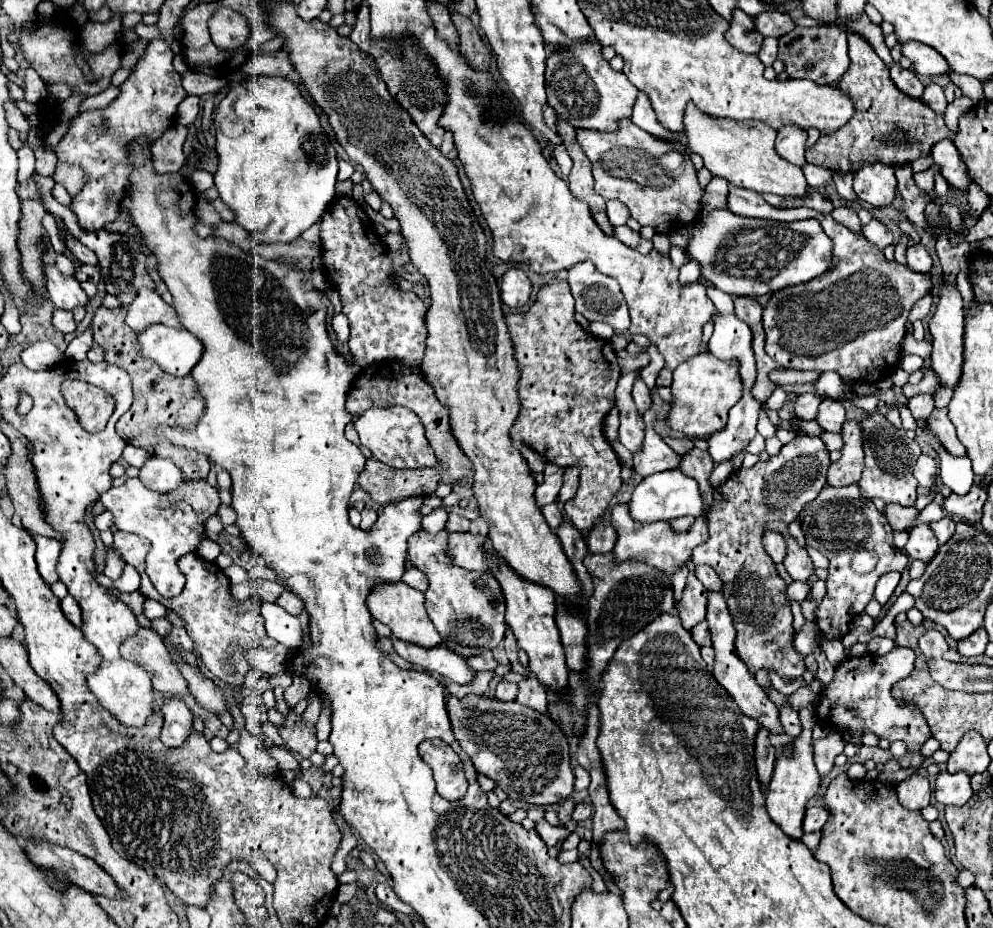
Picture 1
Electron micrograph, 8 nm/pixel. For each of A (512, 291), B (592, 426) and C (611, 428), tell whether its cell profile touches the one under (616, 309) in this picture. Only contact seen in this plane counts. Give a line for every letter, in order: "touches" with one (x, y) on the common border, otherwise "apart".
A: apart
B: touches (571, 294)
C: apart

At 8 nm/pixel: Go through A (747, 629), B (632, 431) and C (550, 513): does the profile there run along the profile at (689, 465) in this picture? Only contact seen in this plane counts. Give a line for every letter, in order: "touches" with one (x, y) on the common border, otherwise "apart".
A: touches (710, 502)
B: apart
C: apart

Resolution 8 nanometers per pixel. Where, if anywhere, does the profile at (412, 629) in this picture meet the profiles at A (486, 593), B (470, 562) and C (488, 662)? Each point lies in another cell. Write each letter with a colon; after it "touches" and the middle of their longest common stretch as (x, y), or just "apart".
A: touches (431, 620)
B: apart
C: apart

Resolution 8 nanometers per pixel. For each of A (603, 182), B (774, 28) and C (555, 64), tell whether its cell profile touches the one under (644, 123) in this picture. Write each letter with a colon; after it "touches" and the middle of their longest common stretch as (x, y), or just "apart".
A: touches (650, 132)
B: apart
C: touches (634, 103)

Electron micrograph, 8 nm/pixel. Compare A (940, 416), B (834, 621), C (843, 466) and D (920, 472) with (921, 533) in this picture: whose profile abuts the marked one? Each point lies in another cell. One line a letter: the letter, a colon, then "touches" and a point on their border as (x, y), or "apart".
A: apart
B: touches (906, 555)
C: apart
D: apart

